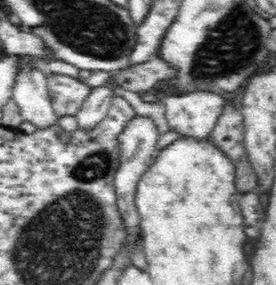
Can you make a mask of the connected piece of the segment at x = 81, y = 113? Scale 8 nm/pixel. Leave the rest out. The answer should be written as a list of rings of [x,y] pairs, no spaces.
[[[109,84],[94,87],[75,115],[78,123],[77,129],[92,130],[96,128],[98,123],[107,117],[108,104],[115,96],[115,92]]]

